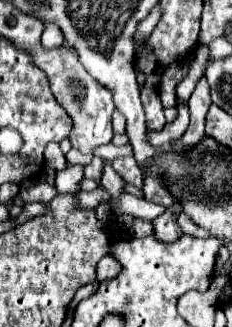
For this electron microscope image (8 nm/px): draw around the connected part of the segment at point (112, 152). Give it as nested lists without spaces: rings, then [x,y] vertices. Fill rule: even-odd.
[[[108,143],[108,145],[96,147],[96,149],[94,149],[94,157],[100,157],[100,151],[102,151],[102,157],[108,159],[108,161],[112,161],[112,159],[116,159],[116,157],[122,157],[122,155],[132,155],[132,147],[130,147],[130,145],[126,145],[126,147],[116,147],[116,145]]]

